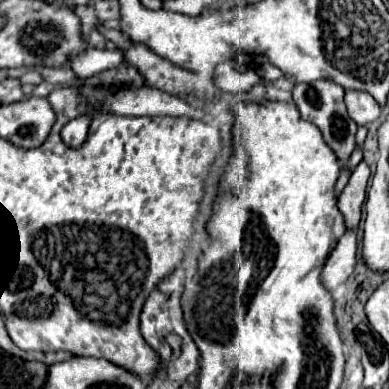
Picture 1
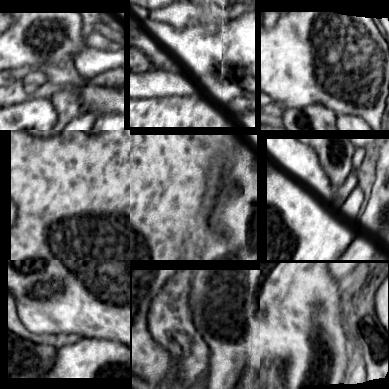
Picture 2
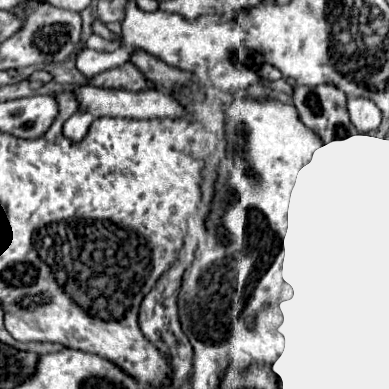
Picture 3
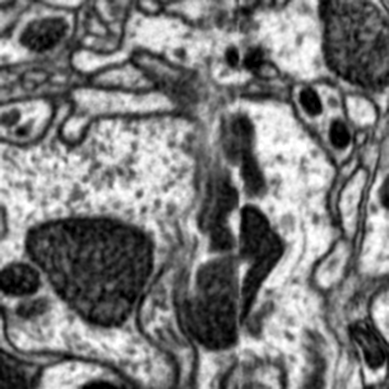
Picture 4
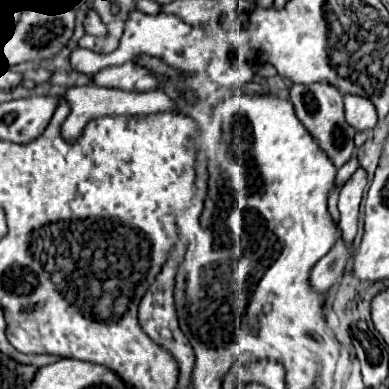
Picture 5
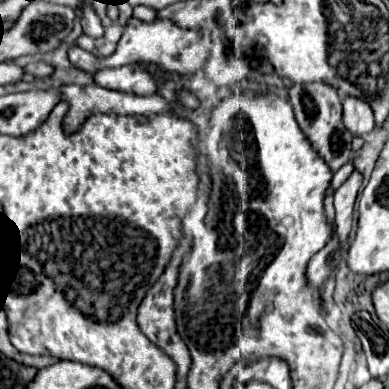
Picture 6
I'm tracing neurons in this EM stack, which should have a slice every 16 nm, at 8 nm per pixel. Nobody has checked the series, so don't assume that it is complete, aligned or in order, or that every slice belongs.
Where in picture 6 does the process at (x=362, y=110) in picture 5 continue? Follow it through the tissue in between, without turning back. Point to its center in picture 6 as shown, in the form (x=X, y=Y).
(x=359, y=116)

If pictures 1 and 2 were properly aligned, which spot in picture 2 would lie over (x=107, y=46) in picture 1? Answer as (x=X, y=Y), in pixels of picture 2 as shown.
(x=110, y=46)

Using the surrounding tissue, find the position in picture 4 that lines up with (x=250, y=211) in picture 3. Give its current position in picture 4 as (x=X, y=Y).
(x=248, y=212)

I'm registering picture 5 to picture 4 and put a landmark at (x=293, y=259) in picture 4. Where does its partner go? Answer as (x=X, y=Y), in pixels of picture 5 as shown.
(x=293, y=259)

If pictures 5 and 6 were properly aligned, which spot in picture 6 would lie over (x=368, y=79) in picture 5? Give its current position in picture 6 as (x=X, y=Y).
(x=367, y=78)

